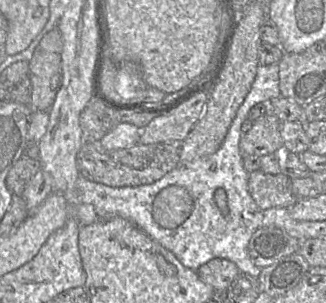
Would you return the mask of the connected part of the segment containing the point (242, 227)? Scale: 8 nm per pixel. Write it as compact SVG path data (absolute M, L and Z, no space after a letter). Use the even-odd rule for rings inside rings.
M278 63L269 65L259 64L251 88L238 108L222 144L215 153L196 159L189 164L179 164L152 184L111 187L79 176L63 194L65 198L68 198L74 204L93 205L100 219L119 216L130 220L151 238L170 250L187 268L198 271L208 261L215 258L222 258L234 262L241 272L258 278L262 269L251 261L248 253L248 245L250 238L260 225L261 209L248 190L249 173L243 166L243 154L239 147L242 135L241 125L247 118L249 110L255 104L261 102L269 103L272 99L280 96ZM219 188L224 189L226 192L229 208L228 214L223 214L215 203L214 193Z

